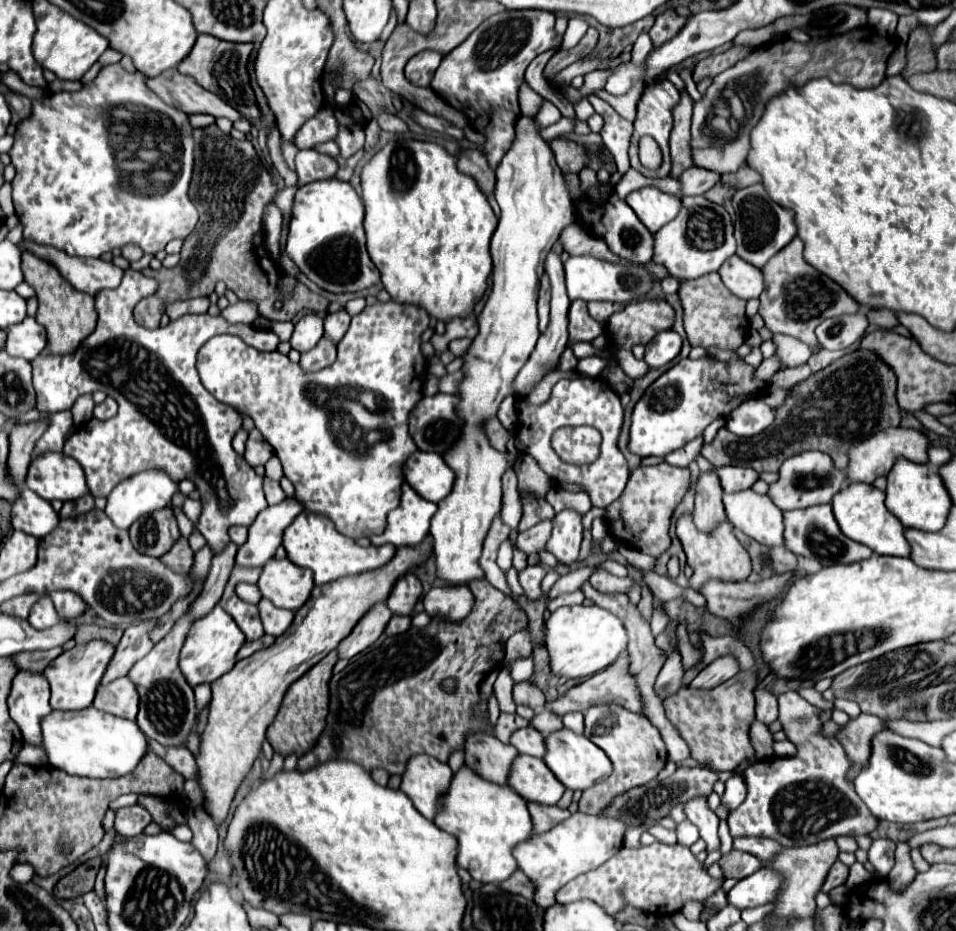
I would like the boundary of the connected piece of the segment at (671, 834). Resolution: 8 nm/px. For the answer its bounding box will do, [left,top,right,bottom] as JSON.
[647,825,675,843]

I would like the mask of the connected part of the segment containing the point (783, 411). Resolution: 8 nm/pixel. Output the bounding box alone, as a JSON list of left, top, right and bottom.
[701,349,901,473]

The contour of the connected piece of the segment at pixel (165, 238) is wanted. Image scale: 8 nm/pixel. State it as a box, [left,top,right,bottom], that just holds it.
[9,63,199,257]

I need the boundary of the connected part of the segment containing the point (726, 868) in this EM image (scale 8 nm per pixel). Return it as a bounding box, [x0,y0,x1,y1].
[719,851,761,879]

